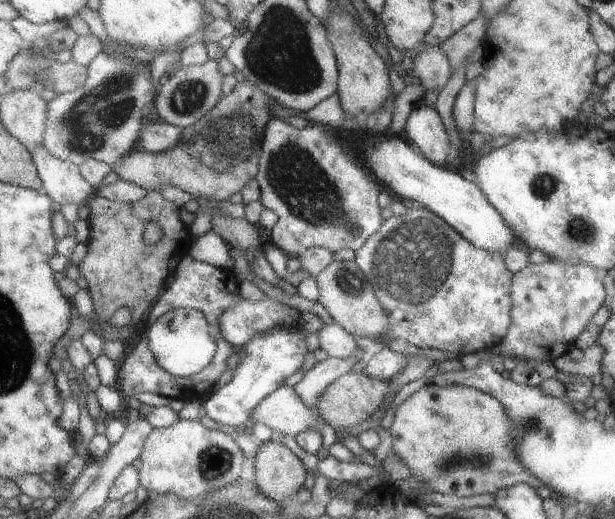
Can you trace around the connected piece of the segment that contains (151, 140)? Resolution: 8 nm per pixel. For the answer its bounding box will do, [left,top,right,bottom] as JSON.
[137,122,183,154]

